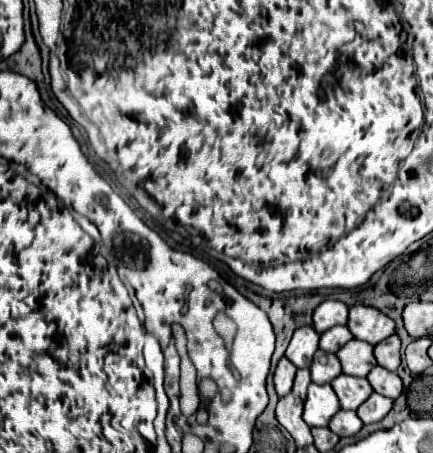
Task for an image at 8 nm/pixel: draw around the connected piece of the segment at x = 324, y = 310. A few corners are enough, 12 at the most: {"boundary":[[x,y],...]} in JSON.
{"boundary":[[323,301],[313,313],[313,327],[323,333],[347,325],[349,307]]}

